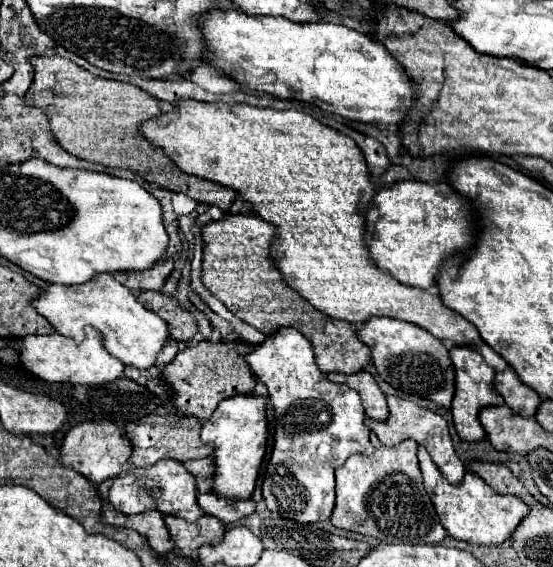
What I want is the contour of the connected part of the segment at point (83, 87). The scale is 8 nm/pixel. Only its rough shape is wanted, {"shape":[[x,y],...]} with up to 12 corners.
{"shape":[[31,56],[23,100],[63,150],[229,210],[233,190],[181,172],[137,126],[133,84]]}

